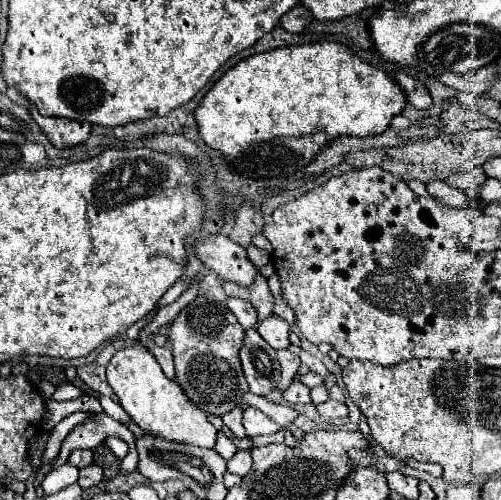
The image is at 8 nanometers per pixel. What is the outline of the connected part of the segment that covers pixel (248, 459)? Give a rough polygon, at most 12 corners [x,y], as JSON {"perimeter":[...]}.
{"perimeter":[[236,451],[228,461],[230,473],[246,475],[252,467],[250,451]]}

